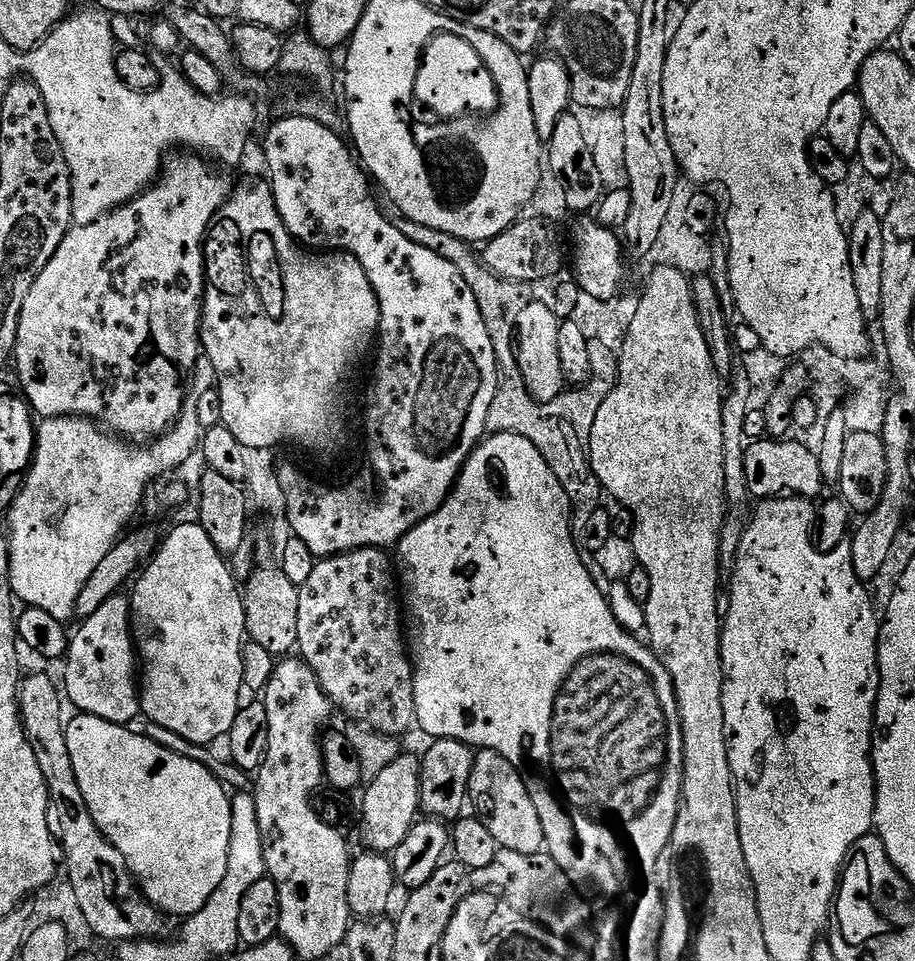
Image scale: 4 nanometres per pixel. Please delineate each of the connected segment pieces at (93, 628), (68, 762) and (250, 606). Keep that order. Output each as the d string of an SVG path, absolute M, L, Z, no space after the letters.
M124 594L112 596L106 602L102 602L102 606L98 606L98 610L94 610L94 614L92 616L83 617L81 624L84 625L82 625L76 633L74 631L71 633L66 659L62 664L64 665L64 684L62 680L63 695L66 697L67 703L69 700L69 702L72 703L74 707L76 707L76 710L79 710L81 713L90 716L97 716L106 722L114 722L115 724L123 724L125 726L131 725L133 723L131 720L134 719L135 716L139 717L141 715L141 711L140 690L138 687L138 653L134 647L134 641L132 638L132 622L130 619L129 597Z
M25 675L20 681L19 694L20 721L48 787L50 834L62 849L62 864L65 869L68 867L66 881L79 914L84 915L89 930L104 940L123 942L163 937L169 923L165 913L145 898L126 866L126 858L98 830L94 818L90 818L86 798L78 790L78 774L74 774L70 746L66 746L66 716L60 713L62 692L57 681L55 684L48 676Z
M279 566L273 568L257 567L249 578L249 582L243 585L244 613L246 614L247 635L260 648L273 652L276 658L291 653L296 648L298 638L298 598L300 589L294 582L286 578L286 574Z

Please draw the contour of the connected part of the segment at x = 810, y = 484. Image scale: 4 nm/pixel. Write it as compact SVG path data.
M793 438L751 441L745 450L746 479L756 498L816 498L826 488L817 453Z

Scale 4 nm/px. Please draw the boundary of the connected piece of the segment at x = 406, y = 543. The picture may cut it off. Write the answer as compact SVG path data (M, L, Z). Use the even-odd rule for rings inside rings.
M497 432L497 433L495 433L495 434L492 434L492 435L489 435L489 436L488 436L488 437L487 437L487 438L485 438L485 439L483 439L483 440L481 440L481 441L480 441L480 443L479 443L479 444L477 444L477 446L476 446L476 449L475 449L475 450L473 450L473 451L472 451L472 454L471 454L471 456L469 456L469 458L468 458L468 460L467 460L467 461L466 461L466 463L465 463L465 464L464 464L464 469L462 469L462 471L460 471L460 476L459 476L459 477L458 477L458 478L457 478L457 479L456 479L456 487L455 487L455 488L453 488L453 489L452 489L452 492L451 492L451 494L449 494L449 495L448 495L448 498L447 498L447 500L445 500L445 502L444 502L444 505L443 505L443 506L441 506L441 508L440 508L440 509L439 509L439 510L438 510L438 511L436 511L436 512L432 512L432 513L430 513L430 515L428 515L428 517L427 517L427 518L426 518L426 519L424 519L424 520L420 520L420 521L418 521L418 522L417 522L417 524L415 524L415 525L414 525L414 527L413 527L413 528L411 528L411 530L409 530L409 531L408 531L408 532L407 532L407 534L406 534L406 535L404 535L404 537L402 537L402 538L401 538L401 539L400 539L400 543L399 543L399 544L397 544L397 545L395 545L395 548L394 548L394 568L395 568L395 571L396 571L396 572L397 572L397 573L398 573L398 584L399 584L399 587L400 587L400 588L401 588L401 589L402 589L402 612L403 612L403 615L404 615L404 616L405 616L405 617L406 617L406 643L407 643L407 645L408 645L408 647L409 647L409 649L410 649L410 659L411 659L411 661L412 661L412 677L413 677L413 678L414 678L414 706L415 706L415 707L416 707L416 724L417 724L417 725L418 725L418 728L421 728L421 730L422 730L422 731L424 731L424 732L425 732L425 734L426 734L426 735L428 735L428 738L435 738L435 739L437 739L437 740L457 740L457 741L458 741L458 742L462 742L462 743L463 743L463 744L467 744L467 745L469 745L469 746L471 746L471 747L472 747L472 748L473 748L473 749L476 749L476 750L483 750L483 749L485 749L485 748L489 748L489 749L490 749L490 750L494 750L494 751L495 751L495 752L500 752L500 753L502 753L502 755L504 755L504 757L506 757L506 759L507 759L507 760L509 760L509 761L510 761L510 763L512 763L512 765L514 765L514 767L515 767L515 768L518 768L518 769L522 769L522 775L523 775L523 777L524 777L524 781L525 781L525 782L526 782L526 786L527 786L527 787L528 787L528 789L529 789L529 790L530 790L530 798L531 798L531 799L532 799L532 801L533 801L533 802L534 802L534 810L538 810L538 811L539 811L539 812L540 812L540 821L541 821L541 822L542 822L542 826L543 826L543 827L544 827L544 828L545 828L545 830L551 830L551 831L549 831L549 832L548 832L548 833L547 833L547 836L546 836L546 852L547 852L547 853L548 853L548 854L549 854L549 855L551 855L551 856L552 856L552 857L553 857L553 859L555 859L555 860L556 860L556 862L557 862L557 865L558 865L558 867L560 867L560 868L561 868L561 870L563 870L563 871L564 871L564 872L565 872L565 874L566 874L566 875L567 875L567 876L568 876L568 879L570 879L570 881L571 881L571 883L572 883L572 884L573 884L573 885L576 885L576 886L579 886L579 885L578 885L578 884L580 884L580 883L582 883L582 882L583 882L583 880L589 880L589 882L590 882L590 883L592 883L592 884L593 884L593 886L594 886L594 887L596 887L596 888L601 888L601 890L602 890L602 891L604 891L604 892L601 892L601 893L604 893L604 894L620 894L620 893L616 893L616 892L620 892L620 891L622 891L622 890L623 890L623 888L624 888L624 887L626 887L626 886L627 886L627 884L628 884L628 879L630 879L630 878L631 878L631 876L632 876L632 872L636 872L636 871L638 871L638 870L639 870L639 868L641 868L641 870L642 870L642 871L644 871L644 872L648 872L648 871L650 871L650 870L651 870L651 868L652 868L652 867L654 867L654 866L655 866L655 864L656 864L656 863L658 863L658 862L659 862L659 860L660 860L660 859L662 859L662 858L663 858L663 856L664 856L664 851L665 851L665 852L666 852L666 853L667 853L667 852L668 852L668 851L669 851L669 848L670 848L670 845L671 845L671 843L672 843L672 835L673 835L673 834L674 834L674 826L675 826L675 825L676 825L676 819L677 819L677 818L678 818L678 814L679 814L679 813L680 813L680 795L681 795L681 794L682 794L682 786L683 786L683 785L684 785L684 747L683 747L683 746L682 746L682 726L681 726L681 725L680 725L680 715L679 715L679 714L678 714L678 702L677 702L677 701L676 701L676 691L675 691L675 690L674 690L674 682L673 682L673 681L672 681L672 679L671 679L671 678L670 678L670 674L669 674L669 673L668 673L668 671L667 671L667 670L666 670L666 666L665 666L665 665L664 665L664 663L662 663L662 662L661 662L661 660L660 660L660 659L659 659L659 658L657 658L657 657L656 657L656 653L655 653L655 652L653 652L653 651L652 651L652 649L651 649L651 647L649 647L649 645L648 645L648 644L647 644L647 643L645 643L645 641L644 641L644 640L643 640L643 639L640 639L640 638L637 638L637 637L636 637L636 636L635 636L635 635L633 635L633 633L630 633L630 632L627 632L627 631L626 631L626 630L625 630L625 629L624 629L624 628L623 628L623 626L621 626L621 625L620 625L620 624L619 624L619 623L618 623L618 622L617 622L617 620L616 620L616 619L615 619L615 618L614 618L614 614L613 614L613 613L612 613L612 611L611 611L611 610L610 610L610 606L609 606L609 605L608 605L608 597L607 597L607 595L606 595L606 592L605 592L605 589L604 589L604 588L603 588L603 587L601 587L601 588L599 588L599 586L598 586L598 585L596 585L596 580L595 580L595 578L594 578L594 577L592 577L592 574L593 574L593 575L594 575L594 572L593 572L593 569L592 569L592 568L591 568L591 567L590 567L590 564L589 564L589 568L590 568L590 569L588 569L588 564L587 564L587 562L586 562L586 561L584 561L584 560L583 560L583 558L582 558L582 557L580 557L580 556L582 556L582 557L584 557L584 556L583 556L583 555L582 555L582 549L581 549L581 548L580 548L580 547L579 547L579 545L577 545L577 544L576 544L576 540L575 540L575 538L573 538L573 536L572 536L572 516L571 516L571 506L570 506L570 502L569 502L569 501L568 501L568 500L567 500L567 496L566 496L566 492L565 492L565 490L564 490L564 489L563 489L563 488L562 488L562 482L560 482L560 481L559 481L559 478L558 478L558 477L556 477L556 476L555 476L555 472L554 472L554 470L552 470L552 469L551 469L551 467L550 467L550 466L549 466L549 465L548 465L548 464L547 464L547 462L546 462L546 460L545 460L545 458L543 458L543 456L542 456L542 454L540 454L540 453L539 453L539 450L538 450L538 448L537 448L537 446L534 446L534 443L533 443L533 442L530 442L530 439L528 439L528 438L524 438L524 437L522 437L522 436L519 436L519 435L518 435L518 434L516 434L516 433L512 433L512 432ZM524 744L536 744L536 745L534 745L534 746L533 746L533 748L532 748L532 752L528 752L528 753L526 753L526 754L525 754L525 756L524 756ZM548 795L552 795L552 800L553 800L553 802L554 802L554 803L556 803L556 804L560 804L560 809L558 809L558 810L557 810L557 812L556 812L556 813L554 813L554 814L553 814L553 816L552 816L552 808L551 808L551 804L552 804L552 800L551 800L551 798L550 798L550 797L548 797Z

